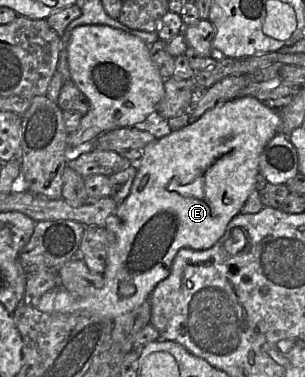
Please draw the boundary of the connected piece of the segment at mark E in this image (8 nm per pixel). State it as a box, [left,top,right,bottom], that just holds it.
[31,97,281,320]

